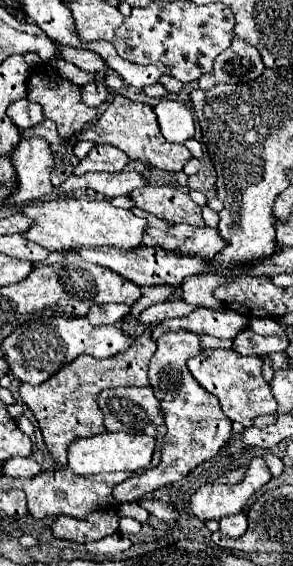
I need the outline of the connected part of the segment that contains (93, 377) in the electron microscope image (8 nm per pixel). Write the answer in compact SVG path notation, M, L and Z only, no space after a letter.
M144 286L142 288L142 298L132 304L130 316L122 322L122 330L134 334L134 346L128 348L122 354L116 354L106 360L96 360L92 356L78 356L74 362L66 364L60 372L50 376L44 384L32 386L32 384L22 384L18 386L18 396L20 400L32 410L32 414L38 420L38 426L42 430L44 442L52 458L66 468L66 448L74 438L80 436L94 436L104 432L102 424L102 412L96 404L96 396L104 388L116 388L116 386L148 386L148 362L156 352L156 344L152 342L150 334L146 332L146 326L138 324L138 314L148 308L150 304L164 302L172 296L174 288L172 286Z

